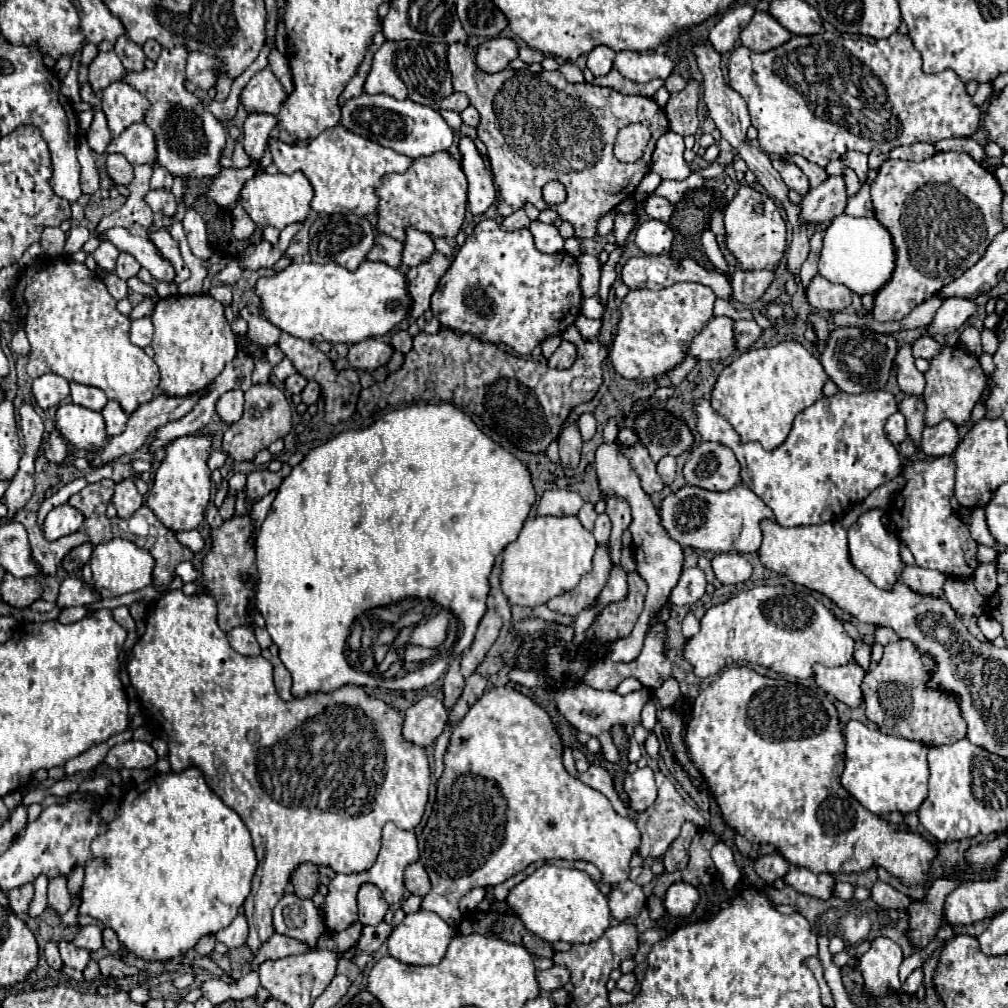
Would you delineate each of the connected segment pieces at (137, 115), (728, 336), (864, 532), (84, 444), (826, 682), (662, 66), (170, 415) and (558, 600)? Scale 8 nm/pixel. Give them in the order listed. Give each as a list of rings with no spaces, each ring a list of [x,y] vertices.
[[[127,83],[111,85],[111,99],[103,97],[103,111],[113,135],[119,135],[131,123],[141,123],[149,101]]]
[[[713,317],[707,327],[689,343],[687,355],[699,361],[727,359],[737,351],[733,319]]]
[[[871,509],[871,511],[863,513],[857,519],[857,523],[847,531],[847,535],[849,535],[849,559],[851,559],[855,569],[859,569],[865,577],[869,577],[869,581],[873,581],[879,589],[889,591],[899,581],[899,577],[905,569],[905,563],[901,561],[899,539],[895,535],[887,533],[887,529],[881,523],[881,515],[883,515],[881,509]]]
[[[63,403],[57,407],[55,427],[63,439],[77,449],[95,451],[107,441],[103,415],[75,403]]]
[[[855,659],[839,667],[815,665],[815,673],[813,673],[813,679],[825,693],[833,695],[837,701],[849,707],[857,707],[863,701],[863,695],[859,689],[863,677],[865,677],[865,671],[859,667]]]
[[[617,51],[615,53],[615,61],[613,61],[613,67],[627,79],[631,81],[651,81],[651,79],[667,79],[671,73],[673,73],[673,63],[671,59],[667,59],[665,55],[659,55],[659,53],[637,53],[637,51]]]
[[[207,387],[207,389],[201,389],[199,393],[191,393],[191,397],[167,397],[165,393],[161,393],[161,395],[157,395],[153,401],[141,405],[141,407],[129,417],[125,431],[123,431],[121,435],[111,437],[111,439],[109,439],[109,445],[103,447],[101,453],[97,453],[97,457],[93,459],[93,465],[99,467],[99,465],[103,465],[103,463],[111,463],[113,459],[117,459],[117,457],[121,457],[121,455],[125,455],[125,453],[133,453],[135,449],[139,449],[139,447],[151,437],[151,433],[157,431],[157,427],[163,427],[163,425],[167,425],[169,421],[177,421],[177,419],[185,417],[185,415],[197,405],[197,401],[199,401],[203,395],[207,395],[207,391],[209,391],[209,387]]]
[[[597,547],[597,553],[593,557],[591,573],[585,573],[575,589],[551,599],[547,603],[547,607],[555,613],[575,617],[579,611],[583,611],[587,605],[591,605],[593,599],[601,593],[601,589],[607,583],[611,567],[613,565],[609,561],[609,547]]]

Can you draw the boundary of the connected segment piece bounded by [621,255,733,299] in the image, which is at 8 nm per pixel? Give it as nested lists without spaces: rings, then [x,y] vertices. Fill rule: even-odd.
[[[643,255],[643,257],[631,257],[625,265],[623,265],[623,283],[629,287],[629,289],[641,289],[641,287],[647,287],[651,290],[663,289],[663,287],[671,287],[673,283],[679,283],[679,281],[693,281],[693,283],[701,283],[701,285],[707,285],[713,289],[713,293],[721,299],[733,299],[733,289],[731,289],[731,283],[725,279],[723,273],[719,271],[707,271],[705,267],[701,267],[699,263],[695,263],[693,259],[681,259],[681,261],[675,261],[671,259],[669,255]]]

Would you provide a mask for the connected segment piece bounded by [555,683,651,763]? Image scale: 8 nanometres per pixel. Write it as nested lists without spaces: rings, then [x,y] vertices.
[[[581,683],[573,689],[565,689],[565,691],[557,691],[555,693],[555,705],[557,709],[561,711],[561,715],[577,729],[577,731],[583,731],[583,733],[589,733],[593,737],[599,739],[601,743],[601,755],[609,761],[609,763],[617,763],[619,761],[619,751],[615,749],[613,741],[611,741],[611,733],[609,729],[613,725],[621,725],[625,727],[627,735],[629,735],[629,761],[639,761],[641,759],[641,747],[637,745],[635,737],[633,737],[633,729],[641,723],[641,711],[645,707],[645,703],[651,699],[651,691],[649,689],[639,689],[639,691],[633,691],[625,697],[617,695],[615,691],[597,691],[597,689],[591,689],[589,685]]]

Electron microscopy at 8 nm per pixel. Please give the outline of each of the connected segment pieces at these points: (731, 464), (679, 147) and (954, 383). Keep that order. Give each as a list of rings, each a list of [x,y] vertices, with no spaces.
[[[705,441],[697,445],[687,465],[683,467],[683,475],[689,485],[703,487],[709,491],[727,491],[741,483],[741,465],[735,459],[733,451],[725,445]]]
[[[667,131],[659,141],[655,143],[655,153],[653,153],[653,171],[661,179],[673,179],[673,181],[683,181],[691,175],[689,165],[683,159],[686,147],[684,138],[679,137],[673,131]]]
[[[945,345],[945,349],[935,359],[931,359],[931,367],[925,373],[925,379],[927,379],[927,387],[923,391],[923,401],[927,405],[925,425],[937,425],[943,419],[953,421],[955,425],[963,425],[985,389],[985,373],[977,357],[951,345]]]

